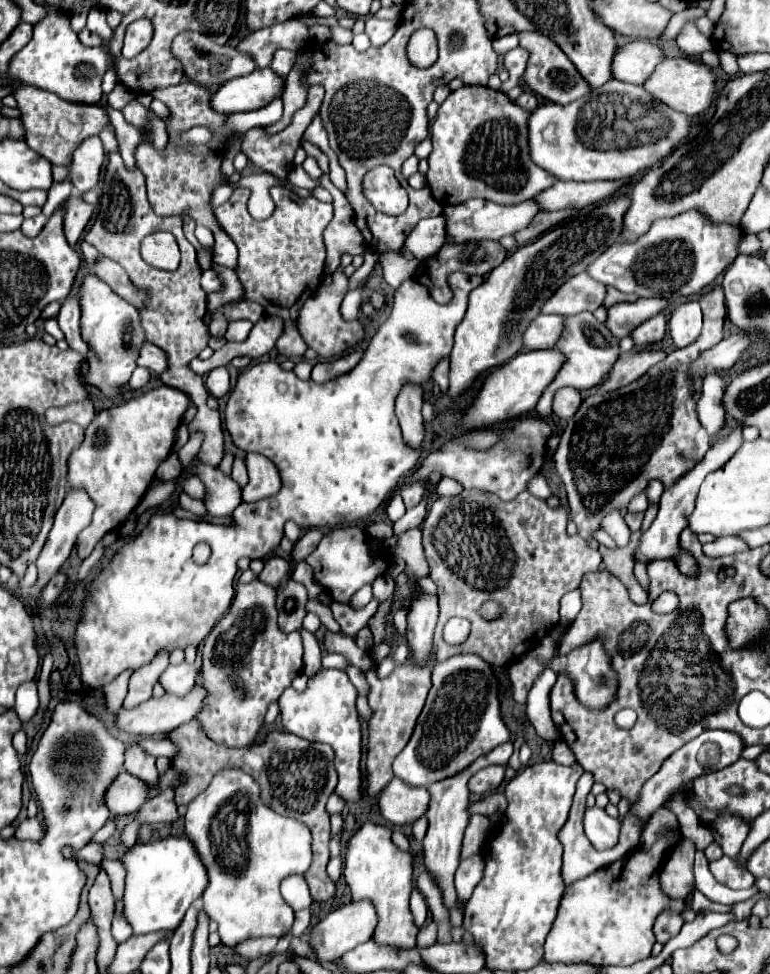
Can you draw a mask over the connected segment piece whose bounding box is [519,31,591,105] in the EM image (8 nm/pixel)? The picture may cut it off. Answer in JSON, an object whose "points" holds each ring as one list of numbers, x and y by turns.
{"points":[[523,31,519,35,519,45,529,51,529,61,527,61,527,69,523,73,523,81,529,87,529,91,535,93,537,97,543,97,549,103,565,105,591,91,589,83,581,77,581,73,577,73,577,67,569,61,569,57,561,49,557,49,557,45,549,37,545,37,541,33]]}

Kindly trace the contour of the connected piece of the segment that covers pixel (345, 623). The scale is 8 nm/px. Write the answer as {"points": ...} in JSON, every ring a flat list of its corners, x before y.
{"points":[[373,599,367,607,357,609,357,611,353,611,351,607,347,607,345,603,333,601,333,603,331,603,331,611,333,611,335,621,341,625,343,633,349,635,349,637,355,637,357,631,363,629,363,627,367,625,367,621,375,615,375,611,377,611,377,601]]}

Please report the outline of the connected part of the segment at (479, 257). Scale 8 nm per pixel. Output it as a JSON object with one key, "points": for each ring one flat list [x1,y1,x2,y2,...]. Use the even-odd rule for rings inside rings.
{"points":[[469,241,465,245,445,243,437,255,433,255,425,263,421,263,421,267,415,273,415,279,429,287,429,293,437,303,449,303,453,299,453,291,449,289,449,283,447,283,447,277,451,273,463,271,469,275,481,275,483,277,483,275,491,273,497,265,501,265,505,257,507,257,507,251,497,241]]}

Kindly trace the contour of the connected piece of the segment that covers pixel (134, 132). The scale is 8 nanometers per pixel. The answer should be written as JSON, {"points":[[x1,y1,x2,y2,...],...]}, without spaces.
{"points":[[106,103,104,108,107,115,109,115,109,121,115,127,115,137,117,137,117,143,119,143,121,157,123,157,128,169,134,169,133,163,135,163,137,145,141,145,141,141,153,141,153,135,149,131,145,131,145,129,137,129,137,127,129,125,125,121,123,113,113,109,111,105]]}

